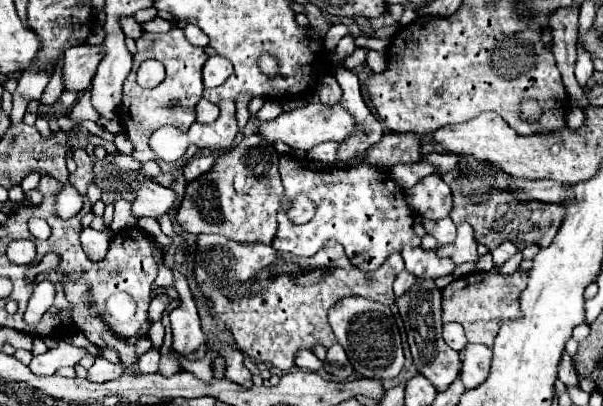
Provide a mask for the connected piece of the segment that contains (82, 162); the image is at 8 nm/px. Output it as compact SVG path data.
M74 150L74 162L76 162L76 170L70 172L68 180L70 184L84 196L84 204L86 204L86 186L92 184L92 158L86 154L86 150Z

